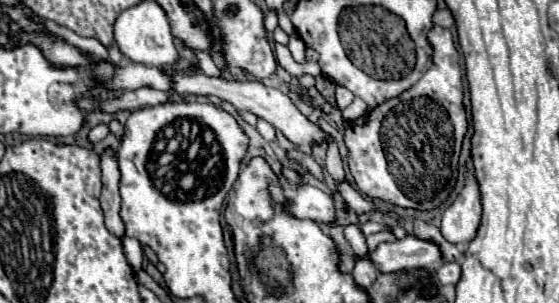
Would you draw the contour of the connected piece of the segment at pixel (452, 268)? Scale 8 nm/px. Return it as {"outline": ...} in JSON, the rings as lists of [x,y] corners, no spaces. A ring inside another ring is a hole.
{"outline":[[[445,263],[445,265],[441,265],[441,269],[437,271],[439,285],[455,285],[455,283],[459,281],[459,275],[461,275],[459,263]]]}

